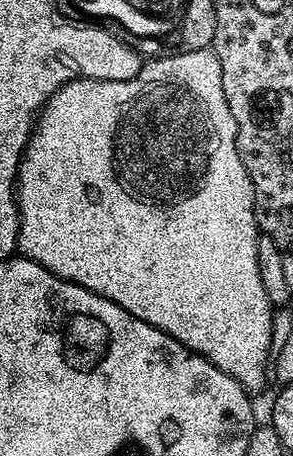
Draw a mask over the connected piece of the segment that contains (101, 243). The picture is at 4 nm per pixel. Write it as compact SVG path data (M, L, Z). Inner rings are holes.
M209 49L180 50L177 56L160 56L141 67L140 73L129 80L72 80L63 84L40 109L32 137L20 160L16 175L16 206L20 209L20 233L16 247L25 260L38 262L58 278L74 282L142 318L150 326L170 334L182 346L202 354L218 370L230 374L250 394L264 384L264 370L270 362L272 317L274 305L262 290L258 274L258 229L254 190L242 158L236 149L236 123L222 90L222 66Z

